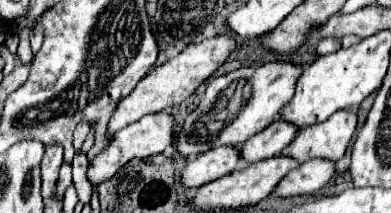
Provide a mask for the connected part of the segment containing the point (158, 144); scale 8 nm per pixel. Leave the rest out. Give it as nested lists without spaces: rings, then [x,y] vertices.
[[[154,113],[154,115],[146,115],[144,119],[120,129],[110,147],[106,151],[102,151],[100,155],[96,155],[96,159],[90,163],[88,167],[88,179],[90,183],[94,185],[100,185],[102,181],[110,179],[122,165],[126,165],[130,159],[146,159],[146,157],[152,157],[152,155],[158,155],[162,151],[166,151],[168,147],[174,145],[174,139],[176,139],[176,121],[174,121],[174,115],[172,113]]]

